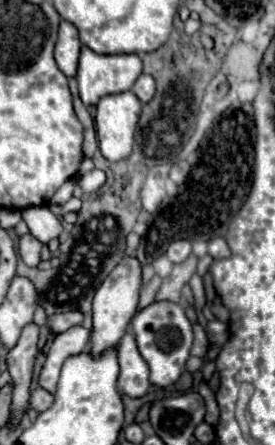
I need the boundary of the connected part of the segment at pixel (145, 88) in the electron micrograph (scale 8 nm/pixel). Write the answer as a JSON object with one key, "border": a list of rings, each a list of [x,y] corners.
{"border":[[[140,75],[132,87],[134,95],[142,101],[142,103],[148,103],[152,97],[154,97],[154,79],[150,75]]]}

